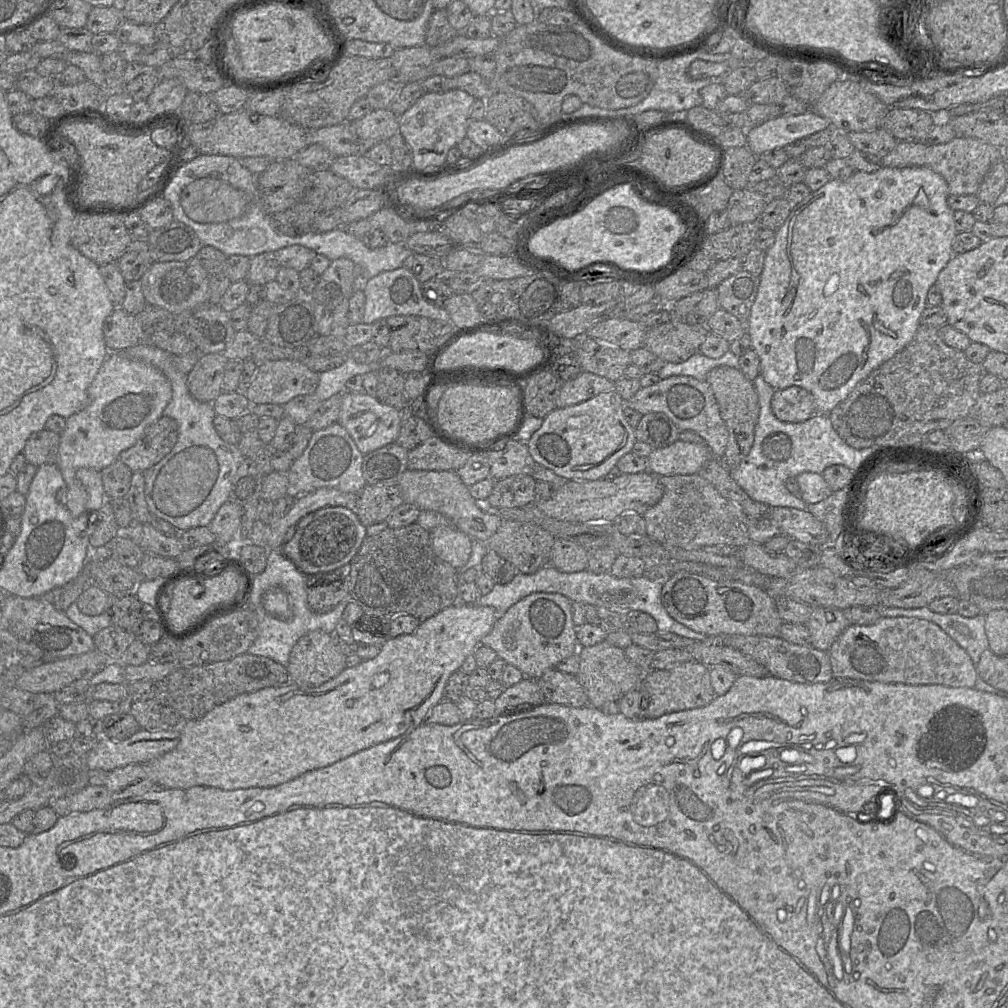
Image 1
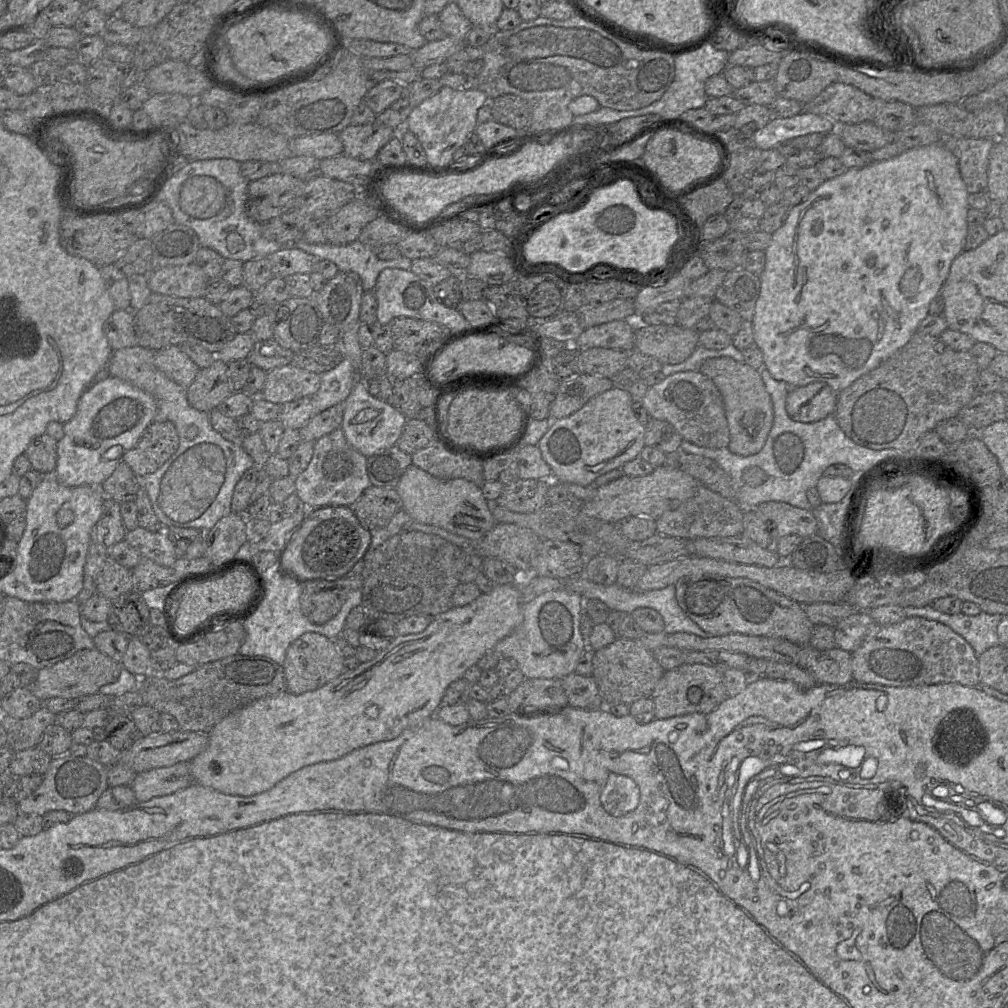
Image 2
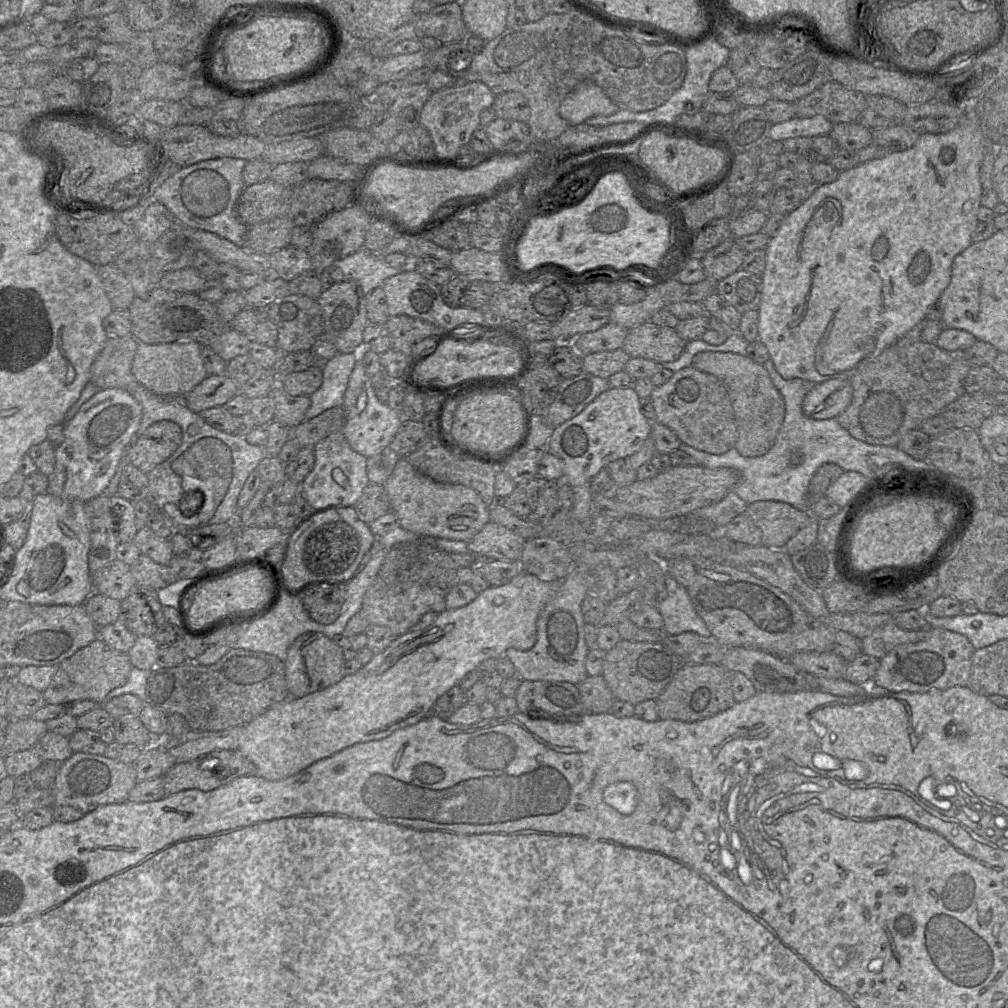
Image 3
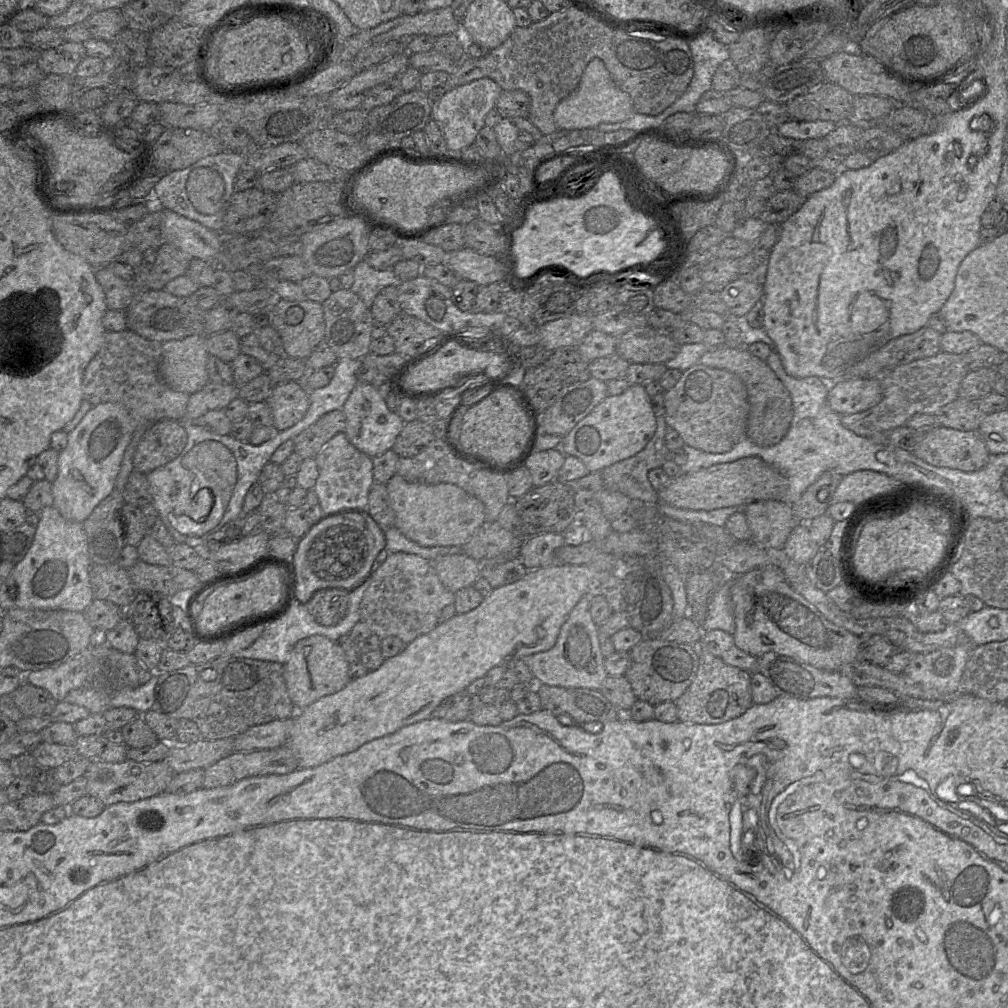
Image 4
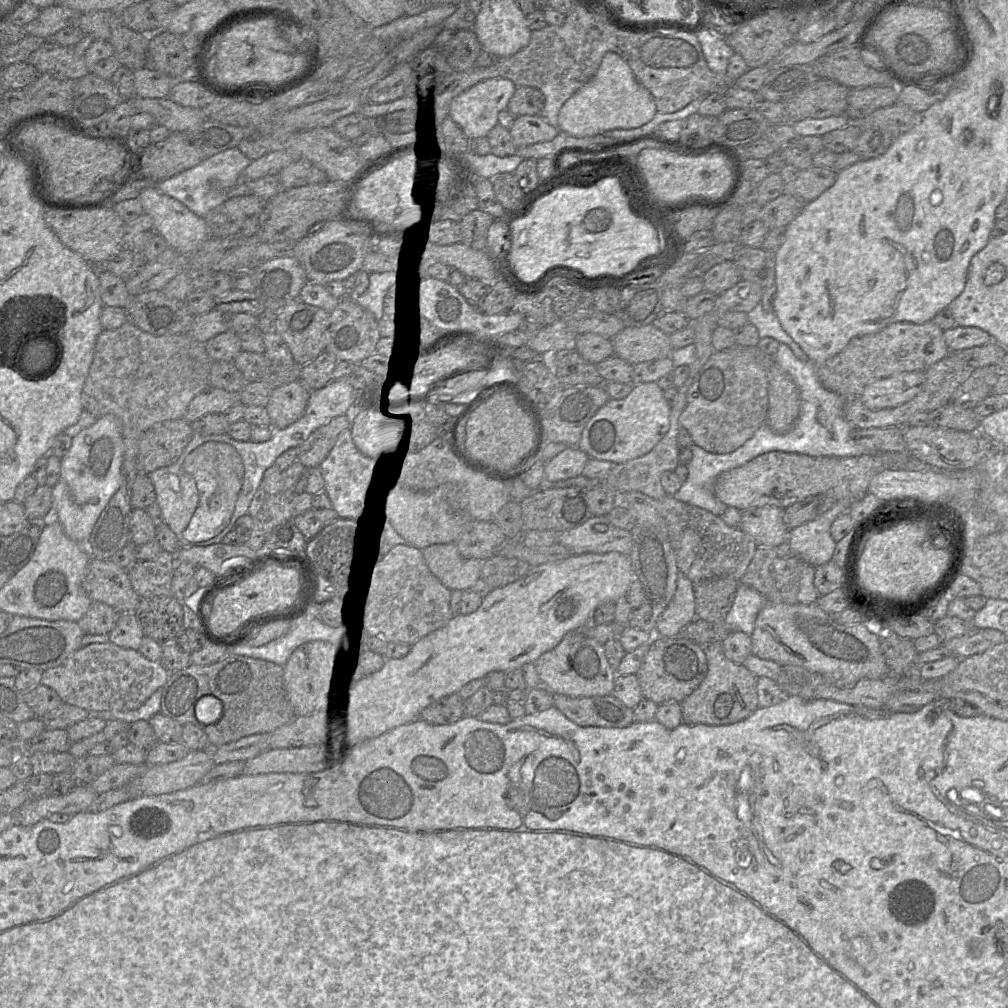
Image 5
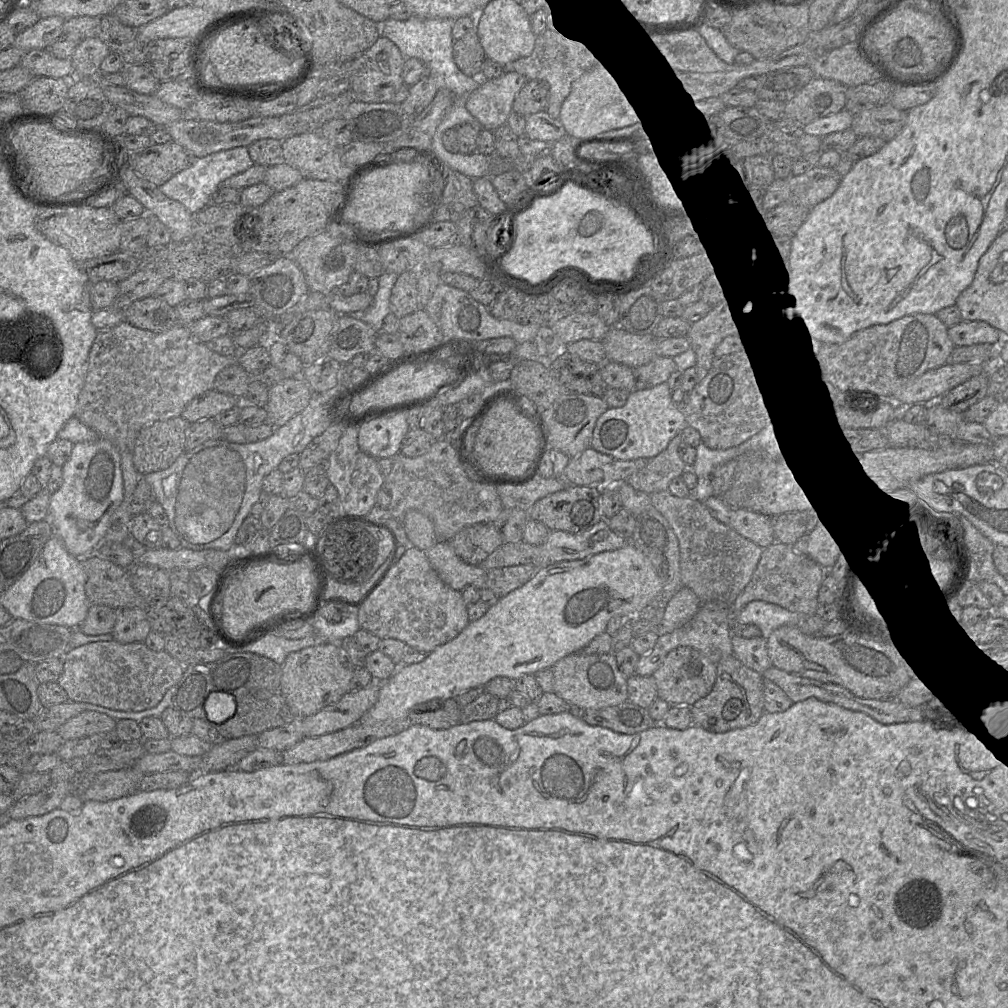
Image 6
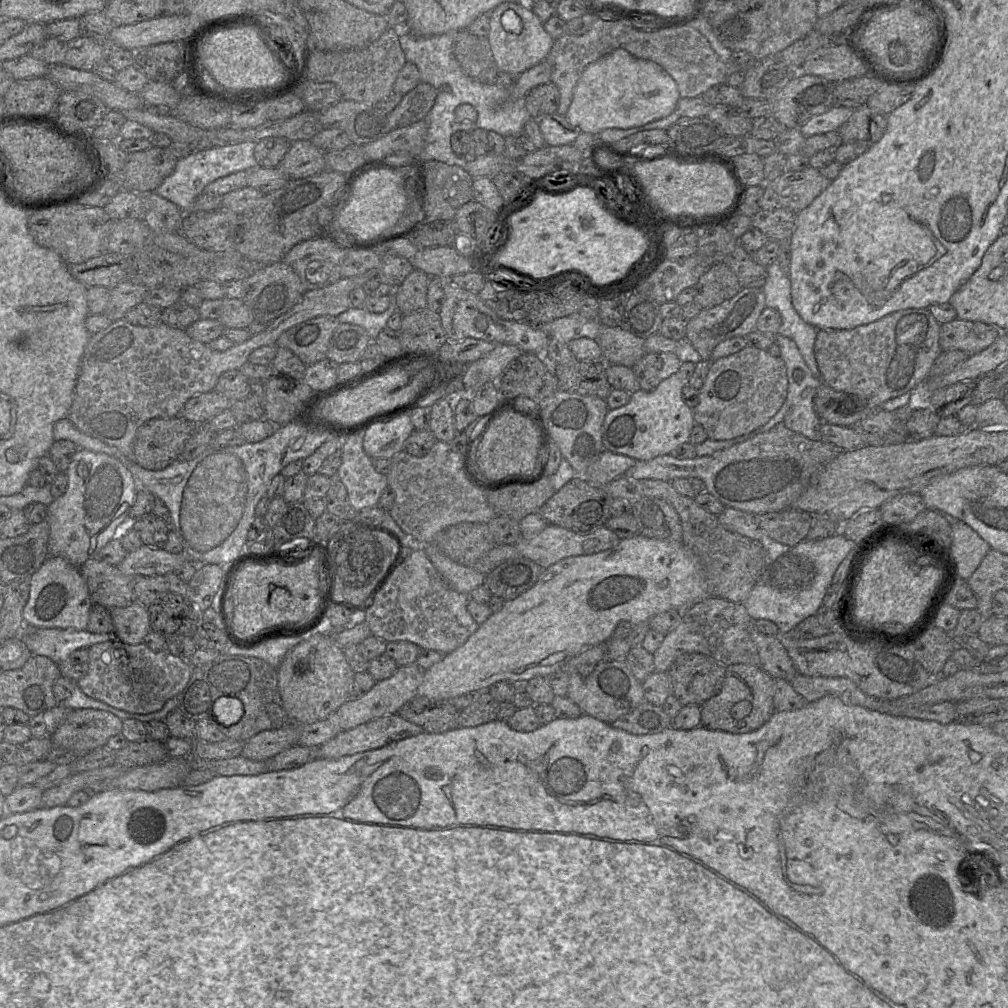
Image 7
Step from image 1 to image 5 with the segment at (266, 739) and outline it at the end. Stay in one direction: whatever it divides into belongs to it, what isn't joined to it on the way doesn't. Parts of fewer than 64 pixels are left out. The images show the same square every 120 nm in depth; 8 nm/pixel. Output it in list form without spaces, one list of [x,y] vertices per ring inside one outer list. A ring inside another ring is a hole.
[[[618,552],[572,555],[571,557],[562,561],[549,562],[530,567],[528,572],[517,581],[501,588],[492,589],[492,591],[484,597],[481,606],[475,612],[468,615],[454,615],[452,619],[443,627],[435,630],[434,632],[421,638],[415,644],[411,645],[411,650],[405,657],[400,659],[387,659],[385,665],[380,671],[374,674],[368,674],[367,678],[362,683],[348,688],[345,694],[335,703],[329,703],[326,705],[327,725],[324,732],[323,745],[326,745],[331,749],[345,750],[361,743],[362,741],[376,738],[394,728],[410,723],[415,719],[419,719],[421,711],[428,705],[441,698],[459,692],[464,685],[474,679],[484,678],[489,672],[492,671],[503,671],[507,673],[521,668],[521,666],[525,663],[535,662],[543,653],[554,649],[568,632],[579,630],[584,626],[591,624],[594,611],[601,603],[607,601],[616,602],[621,597],[626,596],[630,585],[634,580],[636,580],[636,576],[628,555]]]

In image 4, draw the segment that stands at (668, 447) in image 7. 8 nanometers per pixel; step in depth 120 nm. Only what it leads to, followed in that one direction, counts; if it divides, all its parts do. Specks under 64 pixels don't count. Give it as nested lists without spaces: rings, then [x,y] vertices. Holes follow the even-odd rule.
[[[630,385],[616,396],[606,397],[569,434],[559,448],[565,455],[580,459],[589,472],[601,472],[608,466],[631,458],[642,451],[657,429],[657,415],[644,385]]]

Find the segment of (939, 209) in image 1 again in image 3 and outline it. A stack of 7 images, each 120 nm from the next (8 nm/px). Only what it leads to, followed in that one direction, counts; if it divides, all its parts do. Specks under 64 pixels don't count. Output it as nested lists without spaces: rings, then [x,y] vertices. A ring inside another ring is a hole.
[[[975,102],[966,104],[961,121],[953,130],[940,134],[920,134],[914,145],[907,150],[890,152],[879,159],[840,171],[835,181],[814,185],[809,197],[784,216],[779,230],[765,247],[766,266],[761,276],[762,297],[758,307],[758,340],[767,347],[770,360],[784,379],[803,379],[812,384],[832,379],[850,380],[854,369],[862,361],[878,356],[925,319],[928,309],[938,301],[950,283],[954,258],[972,244],[971,234],[978,223],[977,212],[981,206],[980,168],[987,149],[988,141],[975,112]]]

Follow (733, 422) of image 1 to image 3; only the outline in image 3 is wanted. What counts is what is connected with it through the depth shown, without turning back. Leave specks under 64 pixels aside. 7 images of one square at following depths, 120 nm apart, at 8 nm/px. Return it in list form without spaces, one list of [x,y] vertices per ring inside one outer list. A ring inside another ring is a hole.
[[[701,352],[692,361],[692,367],[717,377],[727,388],[738,430],[735,444],[744,457],[765,455],[774,445],[785,417],[785,402],[773,384],[765,366],[747,355],[732,352]]]

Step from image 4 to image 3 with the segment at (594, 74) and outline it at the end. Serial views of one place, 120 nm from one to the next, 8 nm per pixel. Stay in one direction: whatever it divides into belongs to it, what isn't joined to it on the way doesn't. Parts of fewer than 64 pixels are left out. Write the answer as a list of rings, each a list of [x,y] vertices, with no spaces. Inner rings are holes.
[[[585,80],[562,100],[559,114],[568,125],[578,125],[594,116],[611,115],[618,109],[599,86],[591,80]]]

